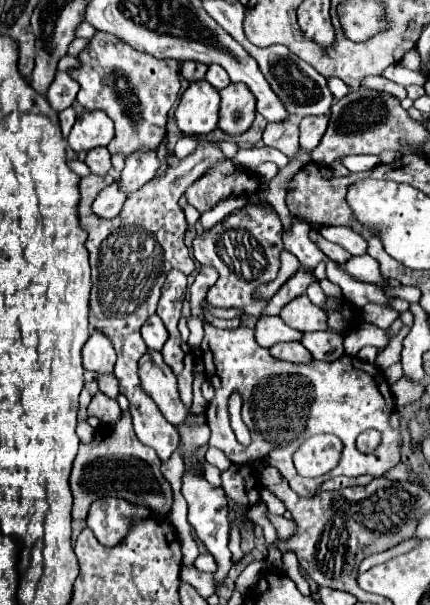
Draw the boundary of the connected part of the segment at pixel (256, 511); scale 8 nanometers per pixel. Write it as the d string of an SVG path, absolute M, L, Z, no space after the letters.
M259 502L252 506L248 512L247 516L264 531L264 537L266 537L266 545L272 543L272 532L276 532L273 524L267 519L266 513L268 509L265 503Z

